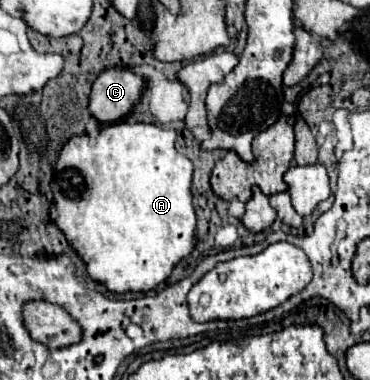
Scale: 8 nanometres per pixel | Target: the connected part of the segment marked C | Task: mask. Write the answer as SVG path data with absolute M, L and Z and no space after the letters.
M105 69L93 83L89 111L99 123L117 123L139 101L143 77L121 69Z

